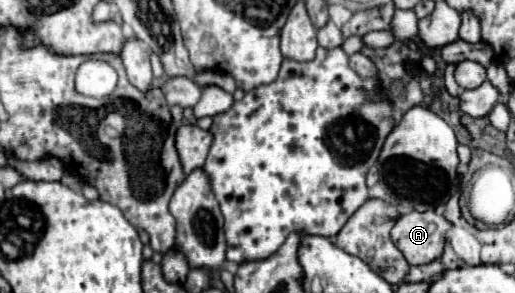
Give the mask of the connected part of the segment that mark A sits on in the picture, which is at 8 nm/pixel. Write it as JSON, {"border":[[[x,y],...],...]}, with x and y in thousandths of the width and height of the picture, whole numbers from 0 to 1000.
{"border":[[[794,724],[779,737],[763,785],[759,819],[783,860],[794,901],[833,901],[856,881],[864,846],[864,799],[876,758],[864,737],[833,724]]]}

